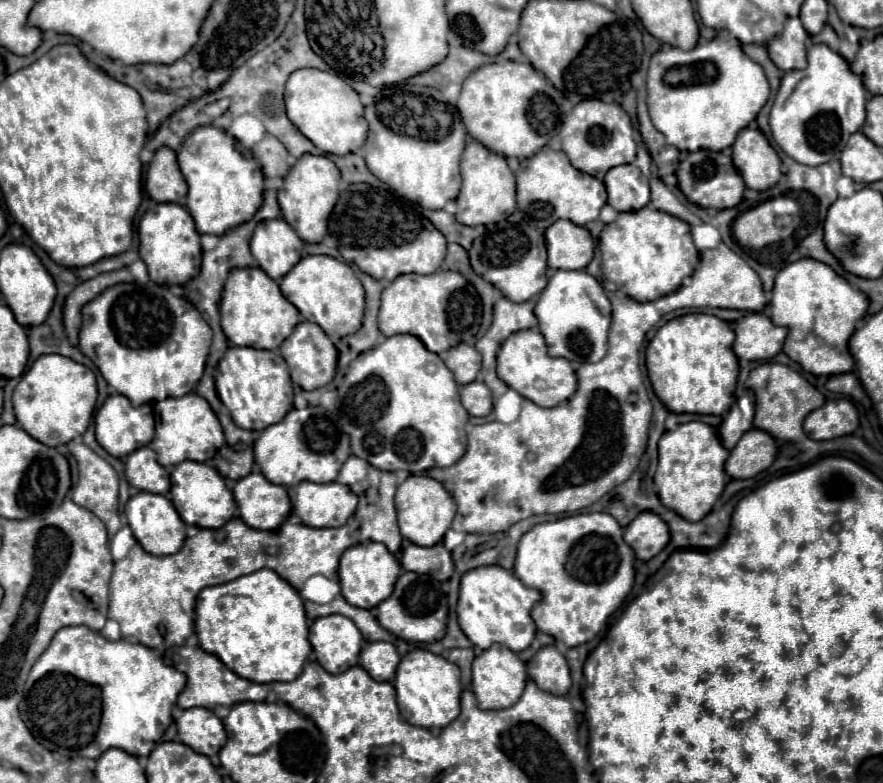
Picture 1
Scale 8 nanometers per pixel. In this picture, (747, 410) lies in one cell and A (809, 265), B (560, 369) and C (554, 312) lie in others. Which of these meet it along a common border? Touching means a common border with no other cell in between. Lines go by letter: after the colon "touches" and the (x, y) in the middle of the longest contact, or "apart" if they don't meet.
A: apart
B: apart
C: apart

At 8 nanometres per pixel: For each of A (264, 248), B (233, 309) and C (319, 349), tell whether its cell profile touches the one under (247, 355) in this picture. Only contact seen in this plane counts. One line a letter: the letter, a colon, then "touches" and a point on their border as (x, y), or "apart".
A: apart
B: touches (253, 347)
C: touches (287, 366)

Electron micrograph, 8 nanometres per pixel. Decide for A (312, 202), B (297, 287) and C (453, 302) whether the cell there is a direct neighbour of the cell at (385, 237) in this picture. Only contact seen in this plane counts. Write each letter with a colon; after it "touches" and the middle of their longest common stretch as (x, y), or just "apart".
A: touches (332, 210)
B: touches (350, 264)
C: touches (413, 273)

